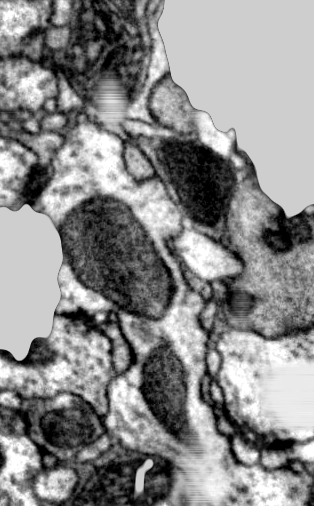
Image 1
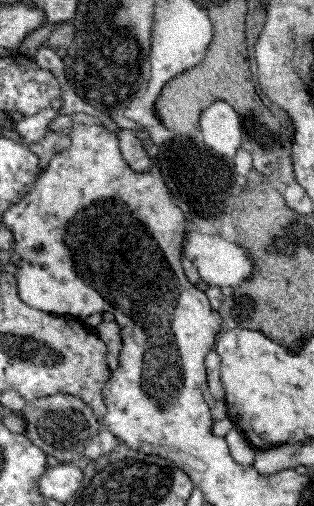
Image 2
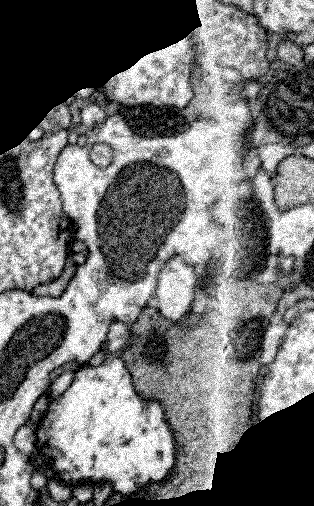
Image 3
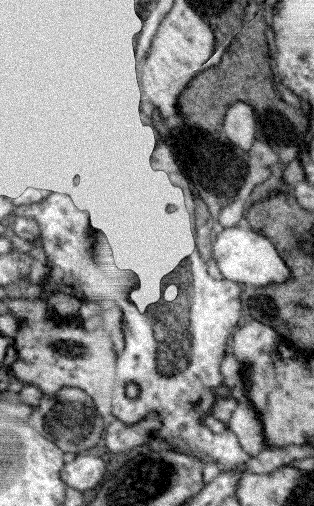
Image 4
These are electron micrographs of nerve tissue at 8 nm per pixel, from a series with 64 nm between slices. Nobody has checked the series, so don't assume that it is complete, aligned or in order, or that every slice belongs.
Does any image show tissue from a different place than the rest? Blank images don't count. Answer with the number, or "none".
none

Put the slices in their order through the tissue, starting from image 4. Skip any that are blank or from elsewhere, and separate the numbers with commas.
4, 2, 1, 3

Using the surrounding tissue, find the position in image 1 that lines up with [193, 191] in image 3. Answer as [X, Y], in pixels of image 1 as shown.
[111, 188]

